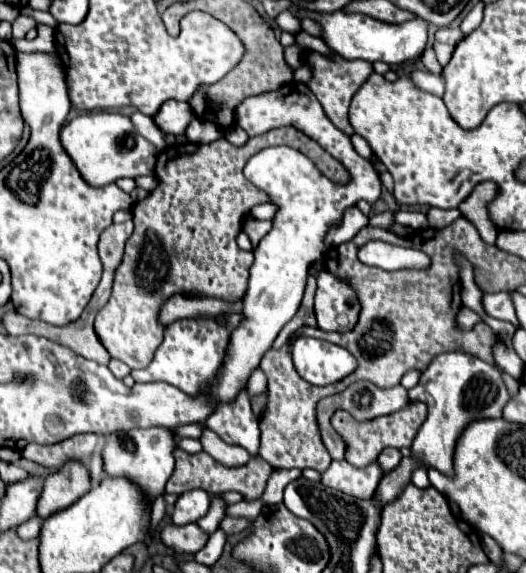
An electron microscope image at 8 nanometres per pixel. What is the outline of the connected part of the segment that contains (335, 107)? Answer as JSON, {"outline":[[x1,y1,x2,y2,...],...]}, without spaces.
{"outline":[[306,51,304,53,304,61,312,71,312,77,308,81,308,89,318,97,320,105,324,107,326,115,330,117,330,121,344,131,346,135,352,135,354,129,350,125,346,125,346,115,348,115,348,107,350,101,354,97,354,93,362,87,362,83,374,73,374,67,370,61,348,61,344,57,340,57,336,51,330,51,330,55,322,55,318,51]]}

